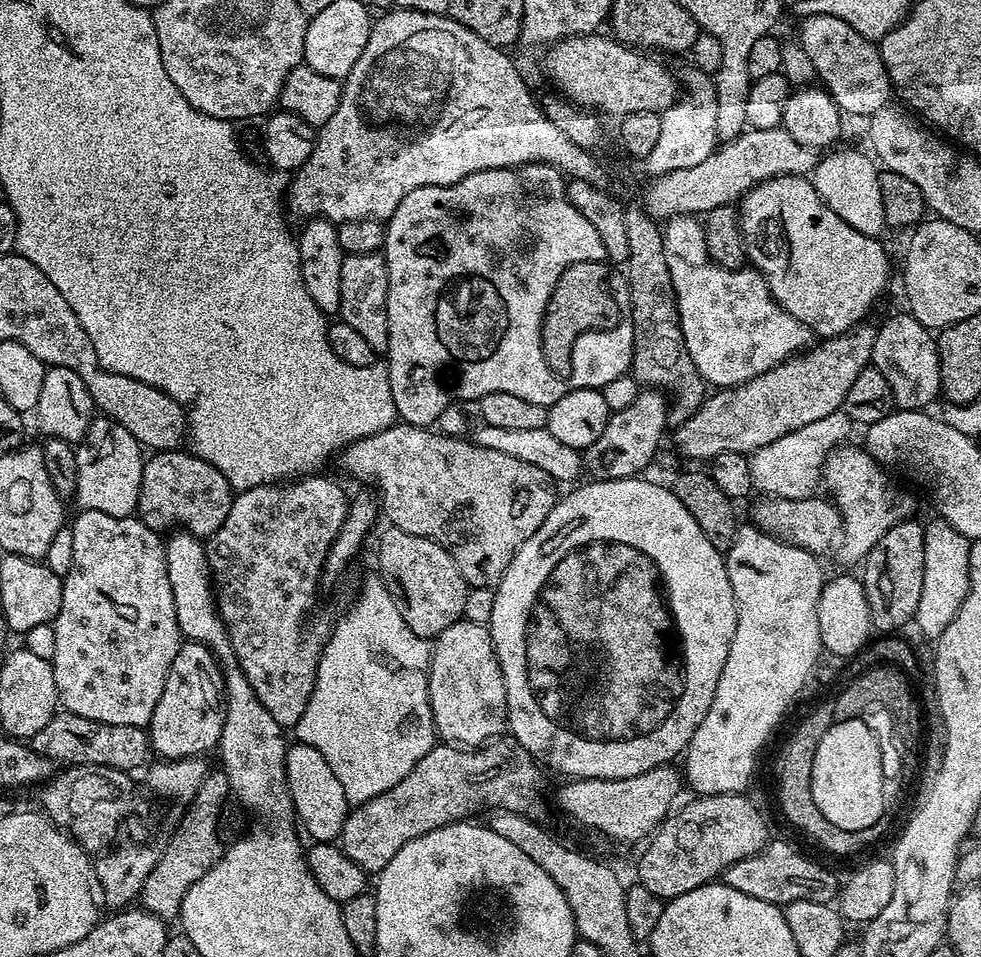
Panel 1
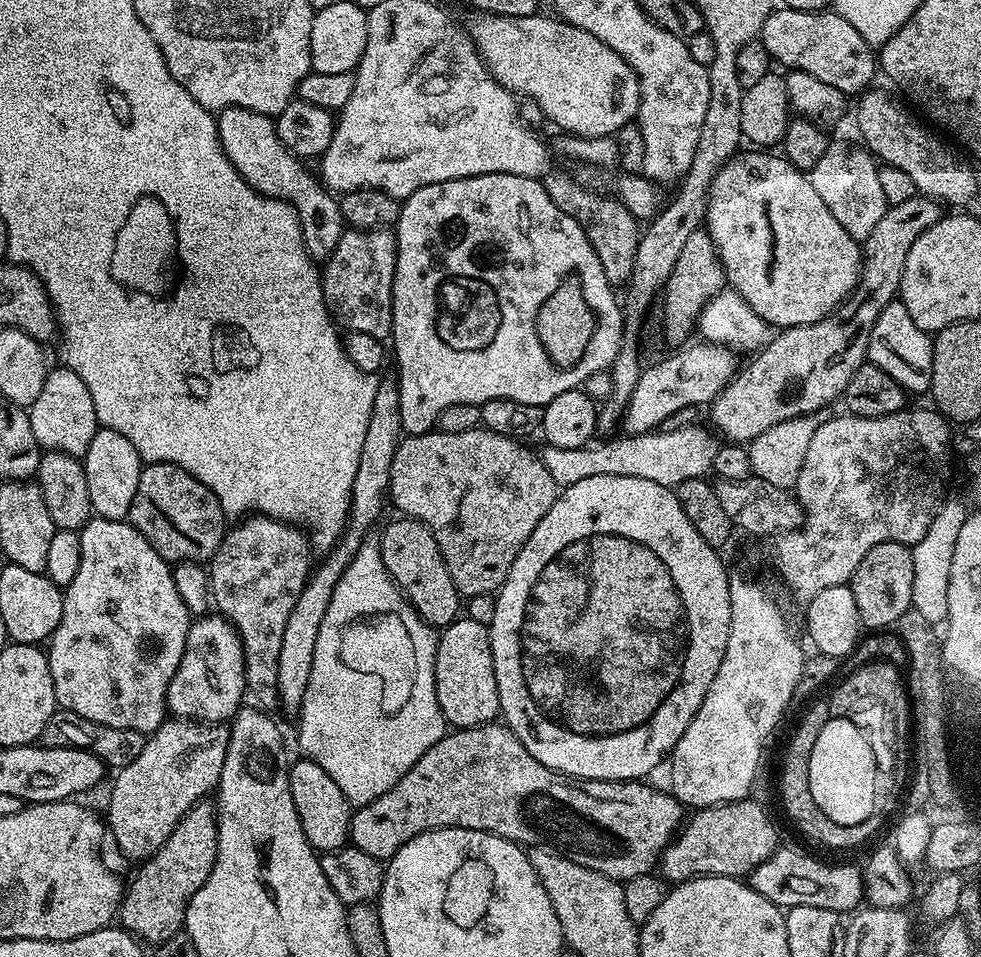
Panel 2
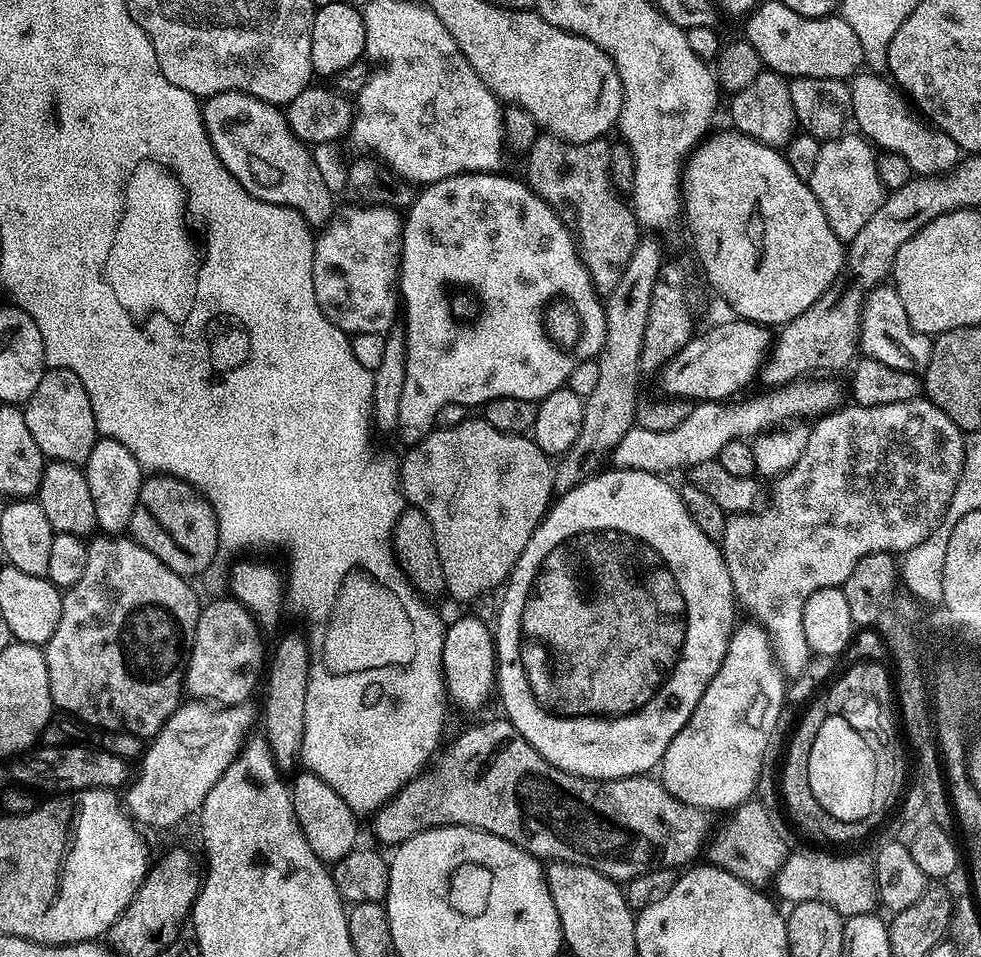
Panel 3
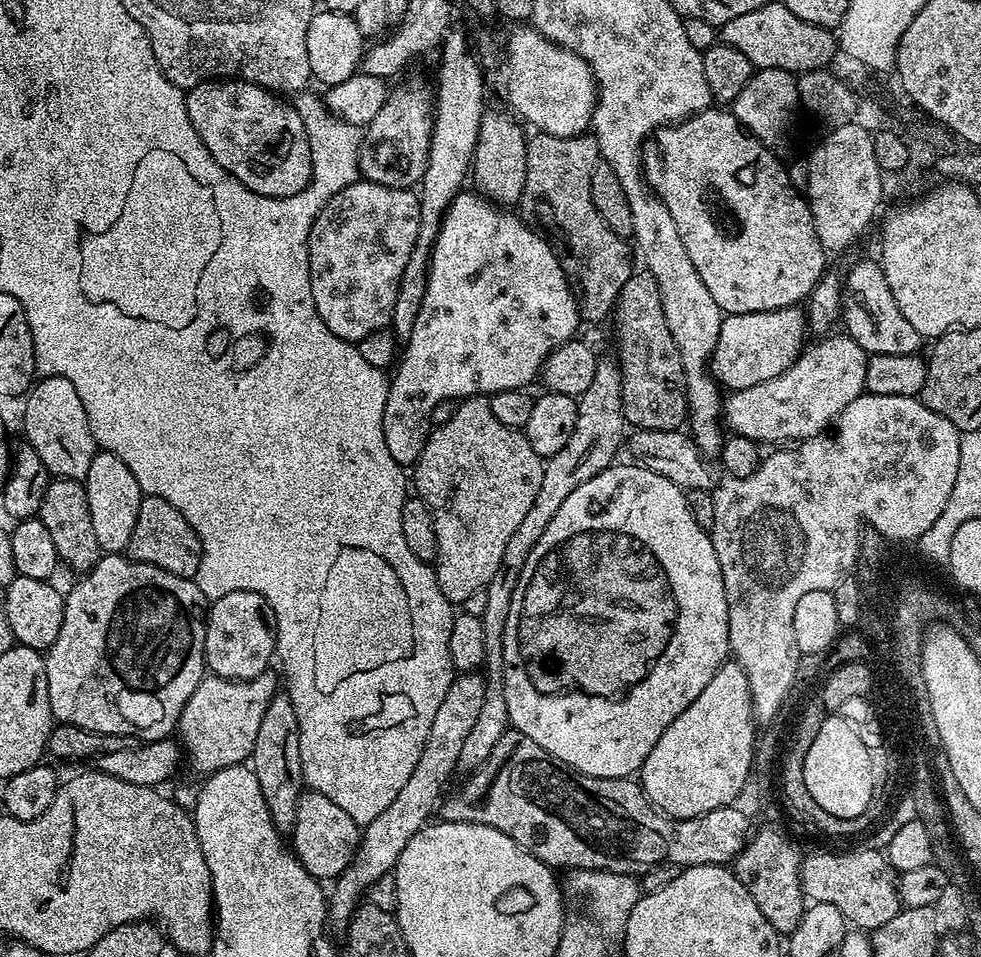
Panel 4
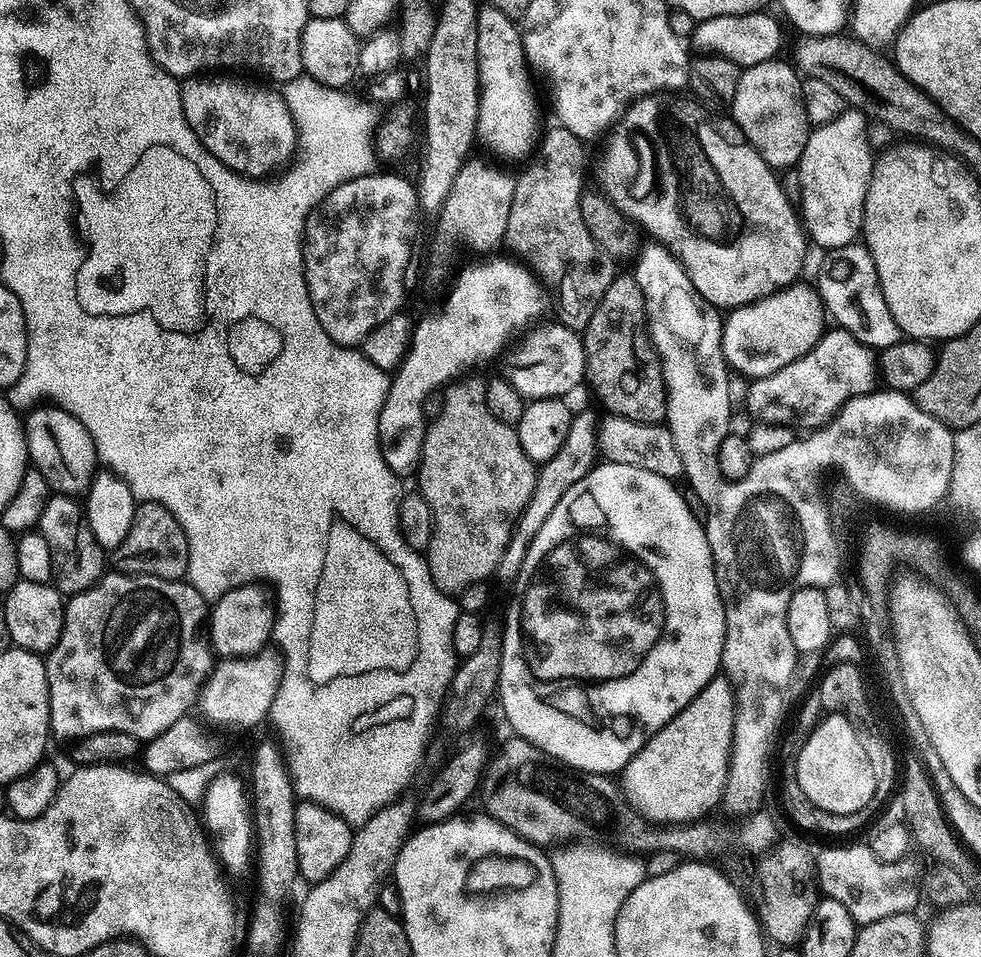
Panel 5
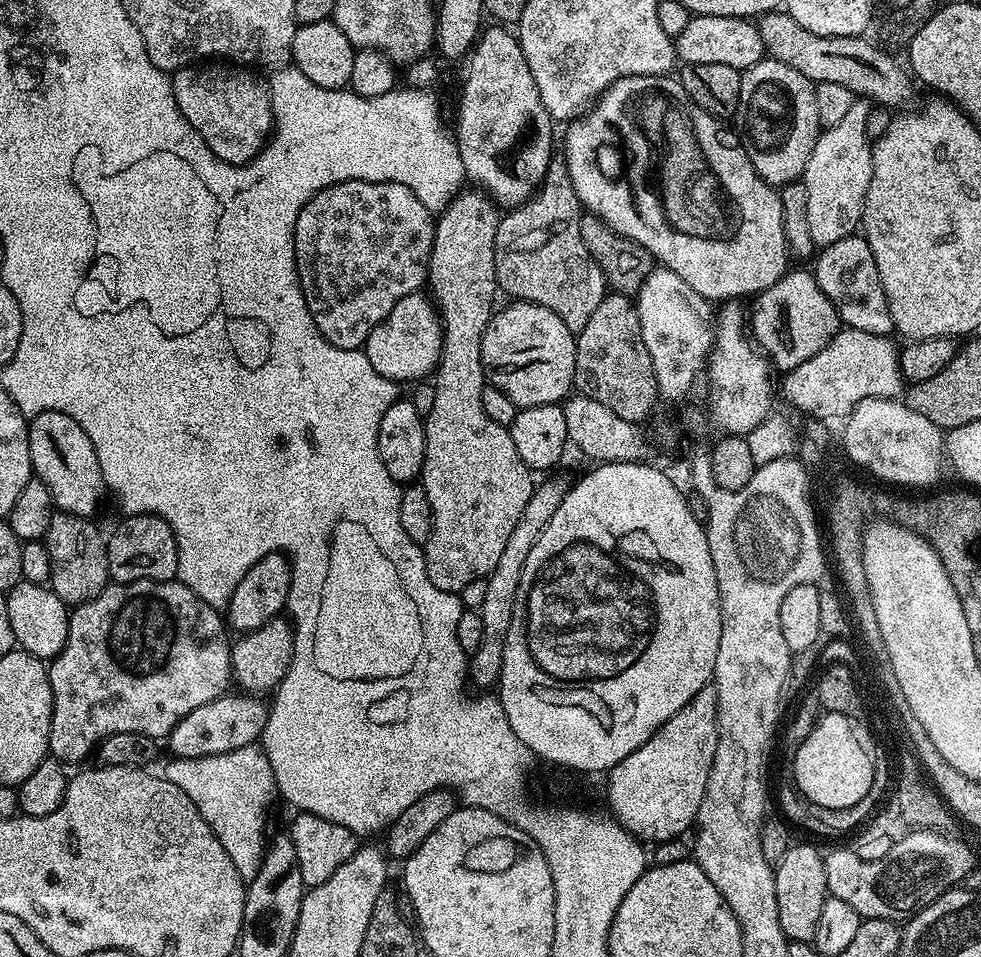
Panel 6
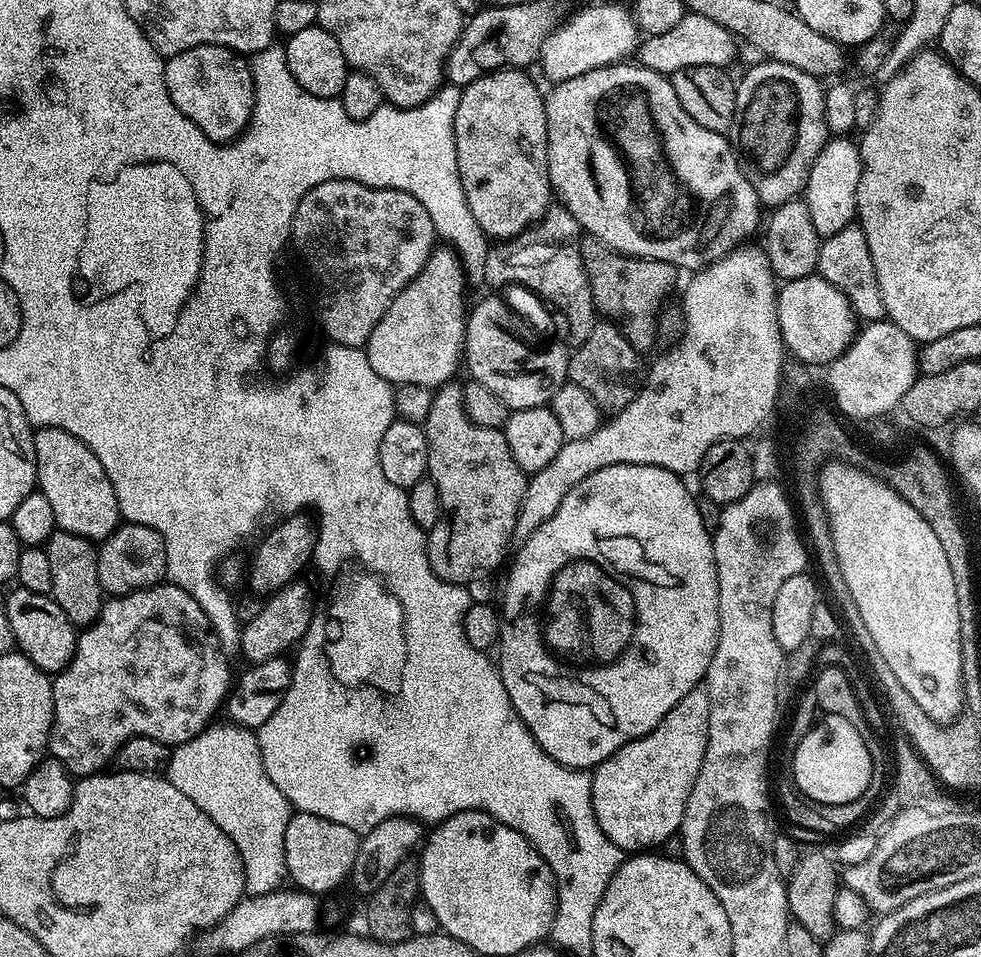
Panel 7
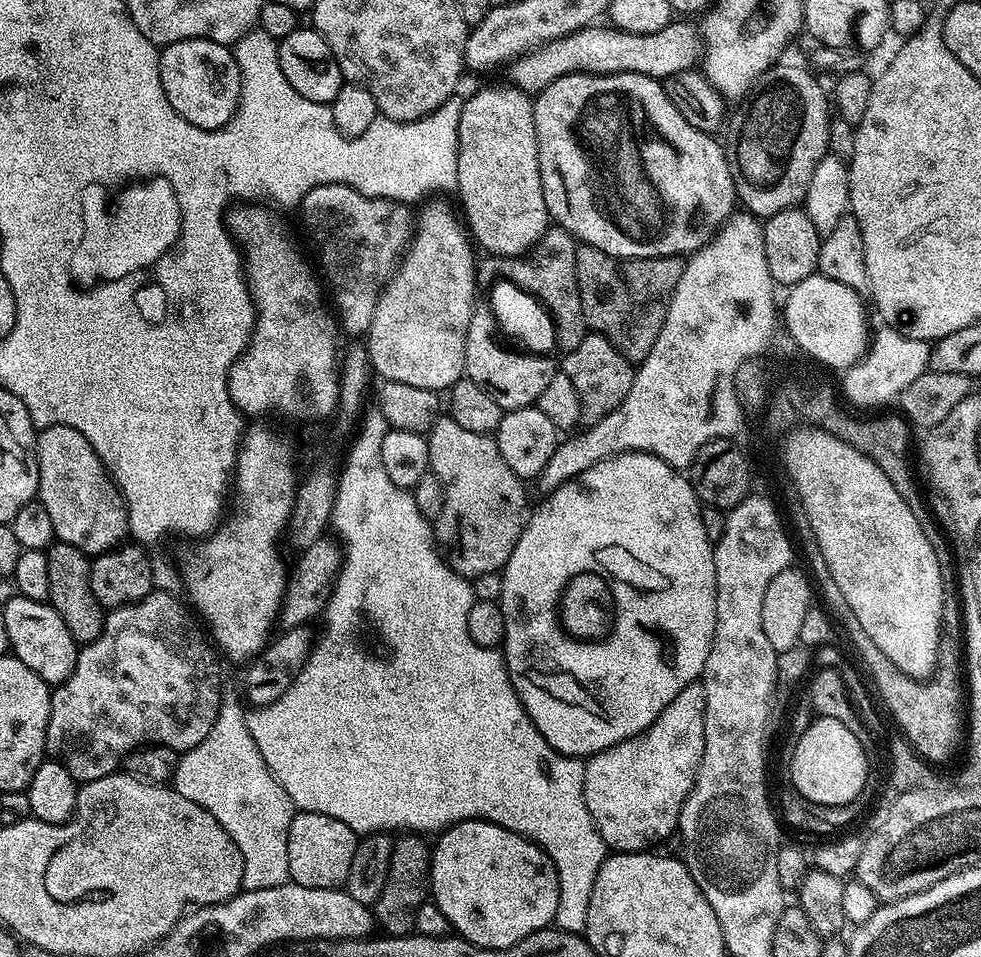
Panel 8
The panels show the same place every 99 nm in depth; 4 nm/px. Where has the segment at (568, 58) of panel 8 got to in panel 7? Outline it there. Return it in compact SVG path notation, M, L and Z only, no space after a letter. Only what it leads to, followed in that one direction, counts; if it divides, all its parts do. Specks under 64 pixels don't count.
M688 12L682 18L682 22L678 22L678 26L673 26L671 30L666 30L666 34L647 37L641 45L638 60L643 67L665 74L682 70L686 66L724 68L735 58L736 47L738 41L730 30L726 30L726 26L718 26L714 18L706 18L697 12Z

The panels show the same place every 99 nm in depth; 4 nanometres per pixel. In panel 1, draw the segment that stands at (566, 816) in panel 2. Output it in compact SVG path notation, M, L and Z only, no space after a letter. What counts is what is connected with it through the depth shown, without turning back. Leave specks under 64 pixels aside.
M497 738L479 748L465 748L447 742L437 743L390 790L378 794L378 798L370 798L370 802L355 805L349 811L346 822L340 831L338 844L343 853L351 858L367 874L378 874L388 865L390 858L406 846L414 838L426 834L430 830L438 830L442 826L453 822L464 822L475 812L504 808L508 812L523 812L535 814L543 806L544 800L540 797L540 768L541 765L530 755L523 746L511 738Z

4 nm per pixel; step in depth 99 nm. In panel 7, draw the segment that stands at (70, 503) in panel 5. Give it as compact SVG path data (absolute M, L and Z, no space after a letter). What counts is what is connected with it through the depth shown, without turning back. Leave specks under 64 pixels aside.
M57 530L48 540L46 551L54 578L50 593L52 599L58 602L58 606L62 606L66 618L70 618L72 624L77 626L93 624L100 617L100 608L106 599L104 587L98 582L97 545L78 534Z

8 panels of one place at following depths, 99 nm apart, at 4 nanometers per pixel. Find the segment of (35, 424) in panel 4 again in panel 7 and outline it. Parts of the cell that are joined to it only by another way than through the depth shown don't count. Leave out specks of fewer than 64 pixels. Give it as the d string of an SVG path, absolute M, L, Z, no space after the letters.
M36 428L32 441L36 451L38 490L50 501L59 531L102 542L120 527L122 517L114 486L110 486L110 478L106 478L106 470L102 470L102 462L94 458L90 446L61 428Z

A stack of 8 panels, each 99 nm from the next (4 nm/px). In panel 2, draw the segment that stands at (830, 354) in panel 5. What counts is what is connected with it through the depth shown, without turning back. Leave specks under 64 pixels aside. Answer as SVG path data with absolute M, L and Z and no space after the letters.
M695 422L682 426L678 430L664 428L654 432L643 432L640 436L622 434L619 435L621 437L618 440L612 440L616 438L605 439L608 441L605 444L598 445L597 448L592 448L593 446L559 448L553 444L548 444L544 446L544 449L539 449L538 455L542 466L546 466L546 470L550 470L550 478L554 478L554 482L561 489L569 488L574 482L582 482L582 478L621 476L622 478L646 478L646 482L658 482L662 487L674 490L690 478L704 478L712 472L712 463L718 447L718 440L707 427L704 429L700 424L700 422Z

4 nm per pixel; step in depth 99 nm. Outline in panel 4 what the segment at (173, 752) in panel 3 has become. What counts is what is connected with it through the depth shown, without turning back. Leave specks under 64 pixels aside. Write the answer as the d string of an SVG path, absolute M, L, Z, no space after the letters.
M265 670L252 680L227 680L205 675L180 715L178 740L186 753L187 763L189 760L193 770L203 774L245 763L254 750L254 738L258 738L262 714L266 714L266 706L270 706L276 695L278 688L272 670Z

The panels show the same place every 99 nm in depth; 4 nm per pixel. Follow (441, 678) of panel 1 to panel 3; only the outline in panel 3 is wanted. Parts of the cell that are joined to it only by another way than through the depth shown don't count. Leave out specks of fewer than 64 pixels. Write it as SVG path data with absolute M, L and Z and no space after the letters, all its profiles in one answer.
M464 616L449 623L442 642L442 670L447 695L464 708L480 708L496 684L496 642L494 632L476 616Z

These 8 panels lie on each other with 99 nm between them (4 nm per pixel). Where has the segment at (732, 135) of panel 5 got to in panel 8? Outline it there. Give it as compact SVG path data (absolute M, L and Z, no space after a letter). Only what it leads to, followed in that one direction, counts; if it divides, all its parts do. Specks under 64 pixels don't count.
M577 72L563 76L550 86L535 93L532 101L534 110L534 128L538 134L538 166L542 174L542 194L546 198L546 210L549 217L559 227L576 237L581 244L589 244L611 256L635 258L637 256L678 256L687 257L711 243L730 216L737 211L738 197L736 183L728 165L725 149L716 141L715 135L698 130L678 114L678 106L670 102L663 83L653 76L643 76L633 72L610 72L607 74L589 74Z

